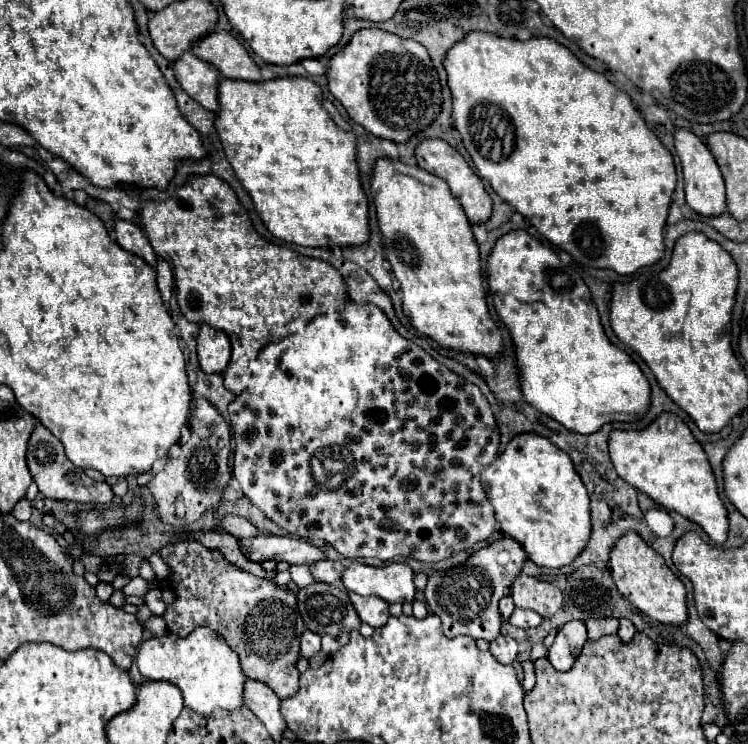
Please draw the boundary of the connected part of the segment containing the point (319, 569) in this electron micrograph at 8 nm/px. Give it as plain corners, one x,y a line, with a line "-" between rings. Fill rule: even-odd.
321,560
317,564
309,566
311,576
317,582
327,582
327,584
341,584
341,572
345,570
341,562
333,562
333,560

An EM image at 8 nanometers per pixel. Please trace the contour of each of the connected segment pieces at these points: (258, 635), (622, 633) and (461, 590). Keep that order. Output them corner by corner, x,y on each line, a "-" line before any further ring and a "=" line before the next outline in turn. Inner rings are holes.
197,540
165,546
161,556
173,570
169,584
177,596
163,614
169,632
189,636
189,632
199,626
213,628
239,654
247,678
267,684
281,700
297,694
299,638
305,626
297,612
295,594
233,566
221,556
221,552
209,550
=
625,618
619,620
619,632
617,632
617,636
621,638
621,642
629,642
635,632
637,632
637,630
635,630
635,626
633,626
629,620
625,620
=
507,536
495,540
487,548
477,550
465,564
457,568
451,568
447,572
433,572
425,588
425,598
429,610
441,618
445,636
455,638
459,634
465,634
475,640
495,640
499,636
503,620
497,604
505,594
509,594
509,588
521,574
525,560
527,554
523,548

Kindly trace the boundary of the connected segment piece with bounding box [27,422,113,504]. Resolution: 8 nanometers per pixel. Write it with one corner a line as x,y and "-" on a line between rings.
37,422
31,438
27,442
27,466
37,484
39,492
51,500
71,500
71,502
87,502
87,504
107,504
113,500
113,490
107,482
91,480
83,468
77,468
63,450
63,444
41,424

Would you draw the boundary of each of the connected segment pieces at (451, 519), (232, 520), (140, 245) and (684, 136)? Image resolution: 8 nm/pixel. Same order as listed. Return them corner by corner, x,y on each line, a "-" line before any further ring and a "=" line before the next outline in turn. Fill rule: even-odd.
349,302
337,314
317,316
315,320
311,320
305,326
305,330
291,334
281,342
267,344
261,350
257,360
259,360
259,370
253,374
249,388
245,392
241,392
229,404
231,426
235,430
235,442
237,442
233,478
239,482
243,494
259,510
263,510
277,526
281,526
289,534
297,534
297,536
307,538
311,542
325,540
345,558
379,558
383,562
391,560
393,556
415,558
421,562
439,562
439,560
445,560
453,554
459,554
459,552
471,548
477,542
487,540
497,530
493,506
487,500
487,494
485,494
483,484
479,480
479,472
497,458
499,440
501,440
491,404
487,402
487,398
481,394
481,390
475,384
465,382
461,376
451,372
447,366
439,364
435,358
431,358
421,346
403,338
393,328
389,318
381,312
381,308
377,308
373,304
-
319,450
349,452
349,456
355,458
353,474
335,490
327,490
327,488
319,486
313,478
311,458
=
235,514
225,516
225,520
223,520
221,528
223,528
225,532
229,532
229,534
237,536
237,538
249,538
249,536
259,534
259,532
257,532
257,528
255,528
249,520
239,518
239,516
235,516
=
117,220
115,222
115,236
117,236
117,244
121,248
141,256
149,266
157,266
157,256
151,248
149,240
145,238
143,230
137,224
127,222
127,220
=
679,128
675,132
675,148
677,148
677,154
681,158
683,178
685,178
685,194
687,194
687,204
691,206
691,210
695,210
701,216
723,214
727,210
725,184
723,184
723,176
719,172
719,166
717,166
713,154
709,152
707,144
701,138
697,138
693,132

